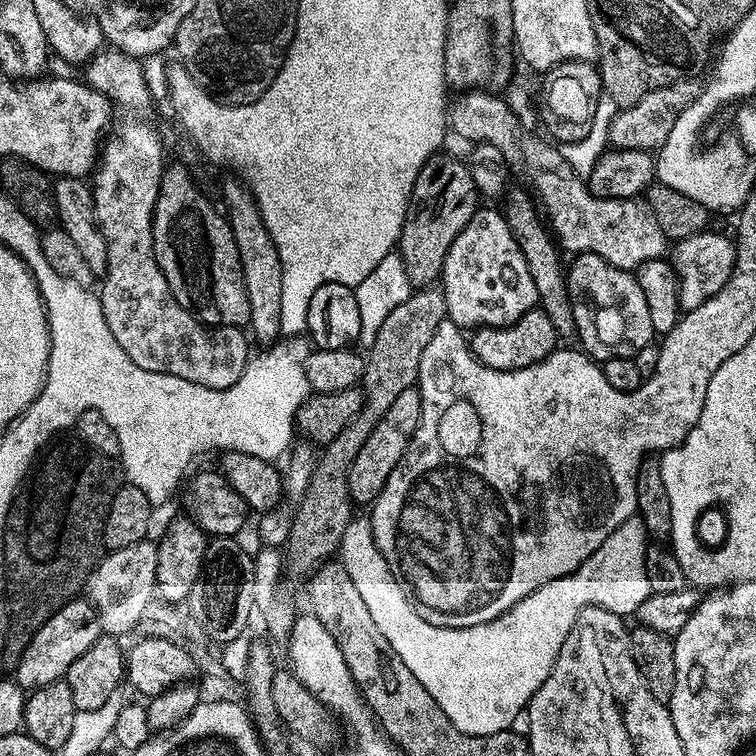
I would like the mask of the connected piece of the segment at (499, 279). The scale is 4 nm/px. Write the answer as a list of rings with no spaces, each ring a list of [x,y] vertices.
[[[484,206],[477,207],[470,222],[466,222],[462,234],[454,238],[454,246],[450,246],[446,254],[438,284],[446,298],[447,319],[457,324],[461,330],[505,328],[540,303],[538,290],[534,290],[534,278],[530,278],[530,270],[522,266],[518,242],[514,242],[514,234],[503,211],[496,209],[495,212]]]

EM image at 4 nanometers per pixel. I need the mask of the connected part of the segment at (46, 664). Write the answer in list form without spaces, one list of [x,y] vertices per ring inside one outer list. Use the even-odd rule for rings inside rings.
[[[87,598],[71,600],[46,621],[42,630],[34,634],[34,638],[30,638],[30,646],[26,646],[18,666],[14,669],[16,683],[25,690],[31,690],[50,686],[50,682],[55,680],[65,679],[70,666],[74,666],[75,660],[86,654],[86,650],[90,650],[90,646],[94,646],[94,642],[101,635],[100,616],[91,600]]]

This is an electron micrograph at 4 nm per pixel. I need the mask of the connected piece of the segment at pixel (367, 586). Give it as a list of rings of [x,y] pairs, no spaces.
[[[634,514],[615,528],[578,570],[534,590],[498,618],[469,628],[434,626],[416,613],[403,584],[389,570],[374,542],[367,515],[353,515],[346,534],[342,534],[338,560],[354,578],[374,626],[386,634],[386,642],[410,666],[410,674],[426,686],[430,698],[442,706],[446,718],[460,732],[489,736],[511,729],[515,716],[527,709],[532,695],[546,682],[576,615],[587,608],[605,608],[628,618],[646,602],[649,591],[644,559],[649,543],[642,520]]]

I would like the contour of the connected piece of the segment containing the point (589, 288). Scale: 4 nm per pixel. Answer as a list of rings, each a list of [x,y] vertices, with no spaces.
[[[578,252],[571,260],[572,265],[566,268],[566,281],[579,347],[593,360],[603,362],[615,356],[635,357],[642,346],[653,343],[650,309],[646,307],[646,297],[635,275],[618,266],[610,266],[610,262],[598,258],[598,254]]]

